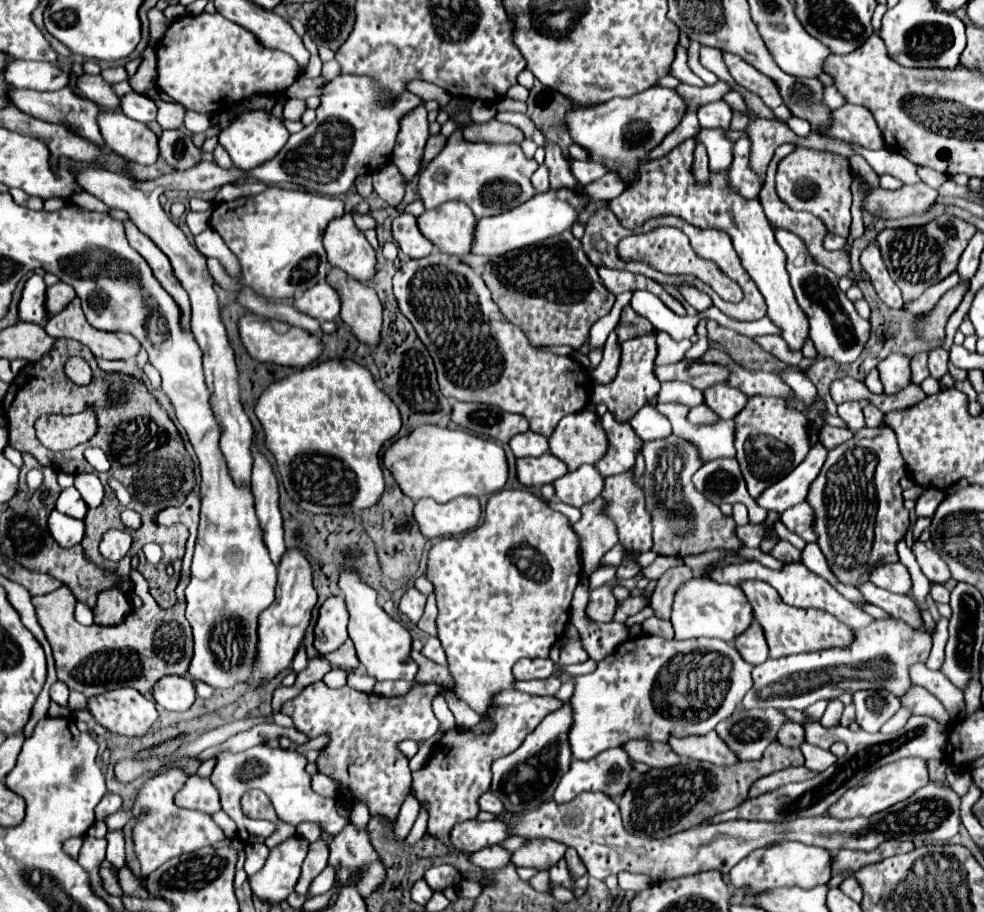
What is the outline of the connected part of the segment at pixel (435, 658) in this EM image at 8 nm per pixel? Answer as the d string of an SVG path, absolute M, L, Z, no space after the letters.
M429 637L429 639L425 641L425 645L423 645L421 653L423 653L427 659L431 659L433 663L439 663L439 665L447 667L445 651L443 651L443 647L441 647L441 641L439 641L437 637Z

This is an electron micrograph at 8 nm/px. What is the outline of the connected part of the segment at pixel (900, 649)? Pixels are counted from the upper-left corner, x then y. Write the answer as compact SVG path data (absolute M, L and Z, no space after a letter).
M901 619L873 621L869 627L855 631L855 641L845 649L825 649L807 655L789 655L783 659L767 659L753 669L753 687L741 701L743 709L807 709L819 699L835 699L843 693L859 689L889 689L901 697L909 687L909 665L927 661L931 637L915 631Z

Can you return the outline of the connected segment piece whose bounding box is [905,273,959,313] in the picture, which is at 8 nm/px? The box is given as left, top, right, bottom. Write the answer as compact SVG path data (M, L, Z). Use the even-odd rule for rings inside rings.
M957 273L949 275L947 279L943 279L943 281L937 283L935 287L929 287L919 299L915 299L913 303L907 303L905 311L909 311L909 313L927 313L927 311L931 311L931 309L937 305L937 301L945 295L945 291L949 291L949 289L955 287L957 283L959 283L959 275L957 275Z

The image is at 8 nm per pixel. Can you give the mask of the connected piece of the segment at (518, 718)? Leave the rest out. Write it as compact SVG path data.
M501 691L501 695L493 699L493 707L489 707L489 715L485 717L485 721L491 721L495 725L491 733L475 735L473 731L463 727L449 729L433 747L429 761L413 773L411 791L415 799L429 811L427 833L439 839L447 849L451 849L451 827L475 819L479 813L477 797L481 797L491 787L491 763L515 751L523 743L523 739L543 721L543 717L553 713L561 705L563 703L555 697L535 697L519 691Z

